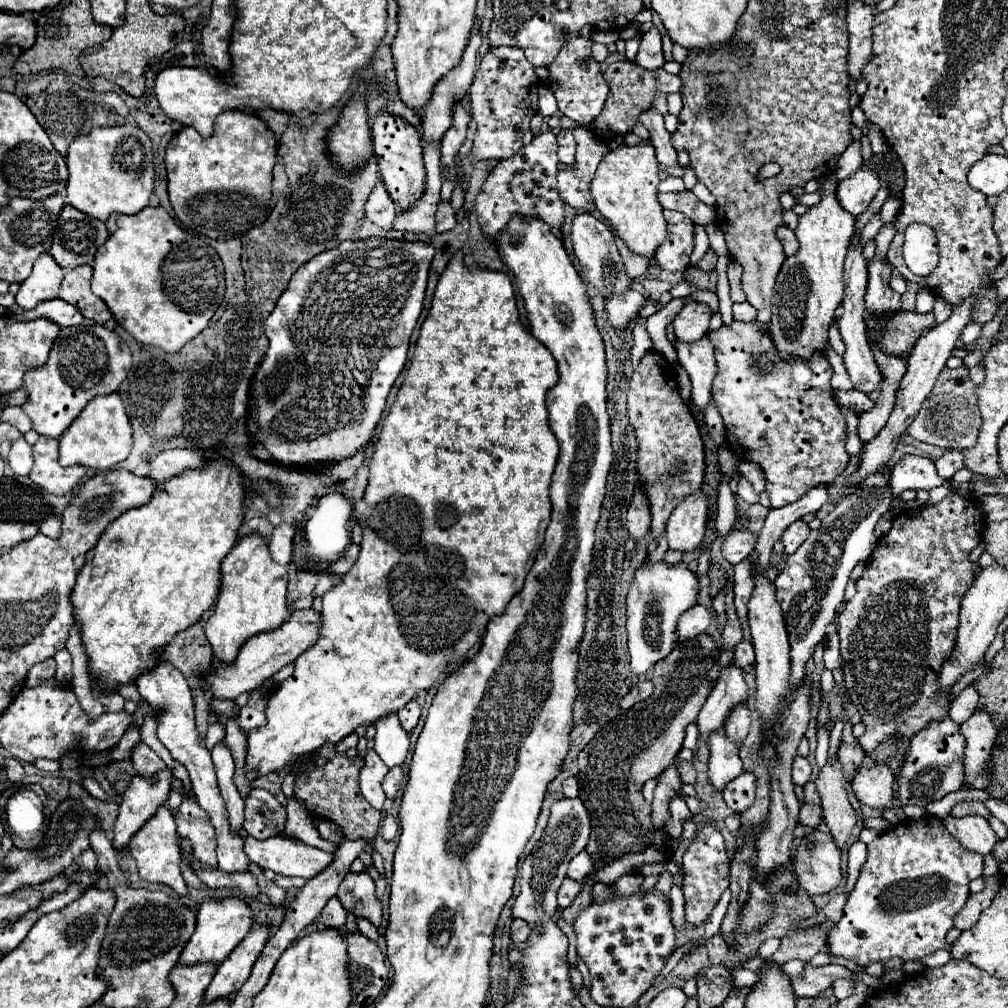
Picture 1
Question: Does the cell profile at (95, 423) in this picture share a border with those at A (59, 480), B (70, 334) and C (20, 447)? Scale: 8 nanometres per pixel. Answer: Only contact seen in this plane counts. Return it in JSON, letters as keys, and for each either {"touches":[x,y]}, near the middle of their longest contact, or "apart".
{"A":{"touches":[60,462]},"B":{"touches":[82,410]},"C":"apart"}

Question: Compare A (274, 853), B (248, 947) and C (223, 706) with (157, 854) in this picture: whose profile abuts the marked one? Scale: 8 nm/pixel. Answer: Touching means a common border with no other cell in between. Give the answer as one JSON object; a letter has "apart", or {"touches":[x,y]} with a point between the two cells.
{"A":"apart","B":"apart","C":"apart"}

